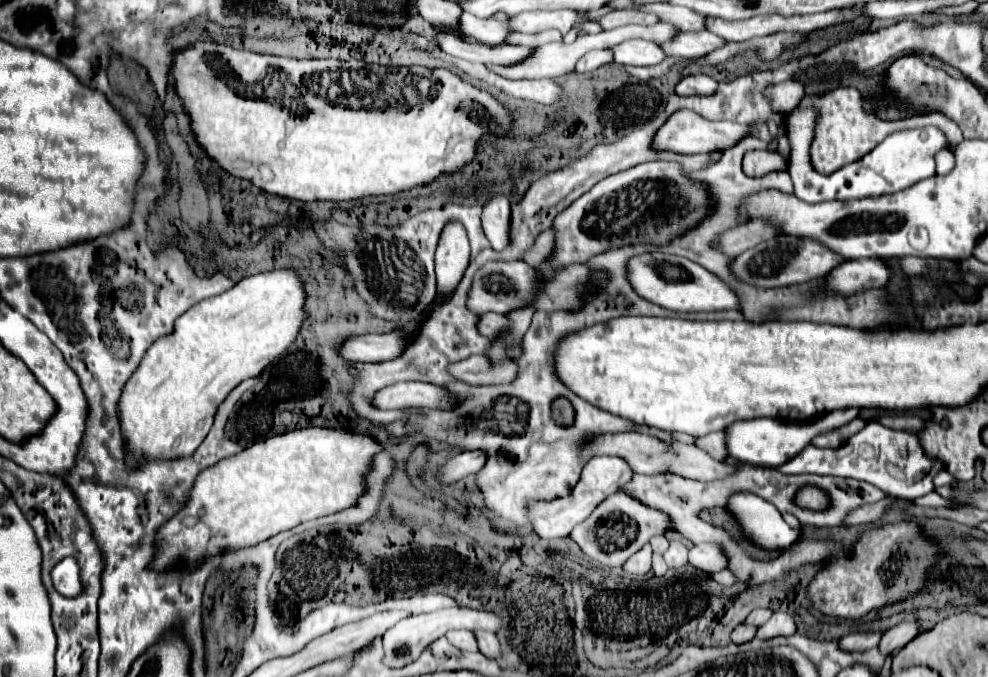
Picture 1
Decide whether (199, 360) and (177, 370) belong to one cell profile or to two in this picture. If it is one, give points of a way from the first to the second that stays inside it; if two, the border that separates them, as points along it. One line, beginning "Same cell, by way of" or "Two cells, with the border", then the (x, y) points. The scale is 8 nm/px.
Same cell, by way of (188, 366)

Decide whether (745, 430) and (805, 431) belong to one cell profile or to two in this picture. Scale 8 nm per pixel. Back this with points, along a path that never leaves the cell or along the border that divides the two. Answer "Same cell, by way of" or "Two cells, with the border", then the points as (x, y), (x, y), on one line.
Same cell, by way of (772, 433)

